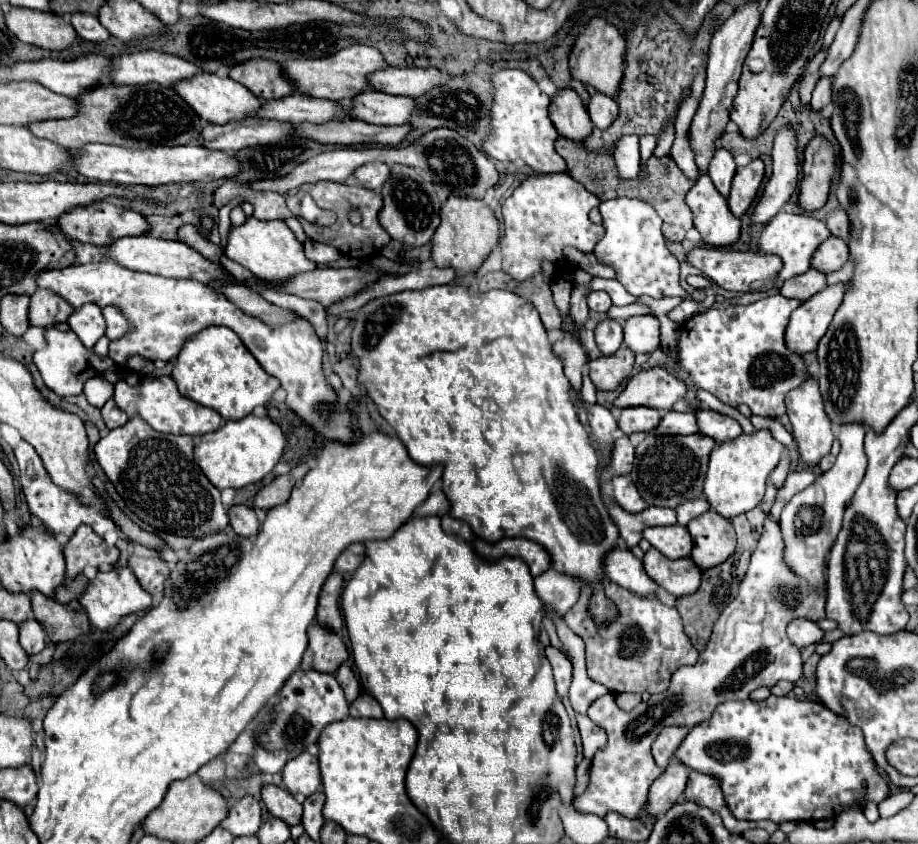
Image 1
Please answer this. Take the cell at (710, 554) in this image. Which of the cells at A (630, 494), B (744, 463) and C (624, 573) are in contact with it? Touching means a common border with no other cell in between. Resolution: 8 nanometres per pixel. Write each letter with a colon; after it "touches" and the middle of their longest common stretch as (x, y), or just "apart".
A: apart
B: touches (720, 514)
C: apart

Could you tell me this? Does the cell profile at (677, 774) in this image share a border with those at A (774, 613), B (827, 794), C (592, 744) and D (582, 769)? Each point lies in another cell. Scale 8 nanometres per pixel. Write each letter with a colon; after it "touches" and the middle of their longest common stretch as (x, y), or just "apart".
A: touches (649, 789)
B: touches (683, 764)
C: apart
D: apart

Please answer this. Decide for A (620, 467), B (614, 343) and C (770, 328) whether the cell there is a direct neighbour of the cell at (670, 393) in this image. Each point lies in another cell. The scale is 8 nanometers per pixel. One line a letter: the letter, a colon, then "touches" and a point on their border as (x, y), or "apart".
A: apart
B: apart
C: touches (684, 383)

